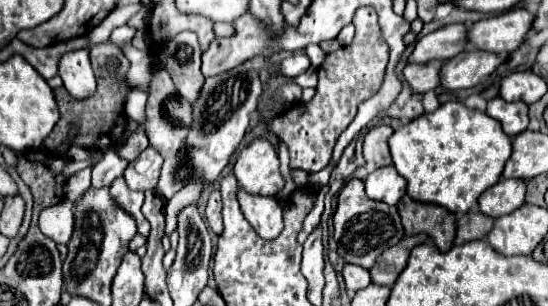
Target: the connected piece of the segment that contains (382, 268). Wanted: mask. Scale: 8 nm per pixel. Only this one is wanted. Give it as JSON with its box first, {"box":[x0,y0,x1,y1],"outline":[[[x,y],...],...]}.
{"box":[369,234,429,286],"outline":[[[415,234],[415,236],[409,236],[409,238],[403,238],[399,244],[395,244],[393,248],[385,250],[375,266],[369,270],[371,272],[371,280],[373,284],[383,284],[383,286],[393,286],[397,276],[403,272],[403,268],[407,266],[407,258],[411,254],[411,250],[417,246],[417,244],[423,244],[427,242],[429,236],[425,234]]]}

